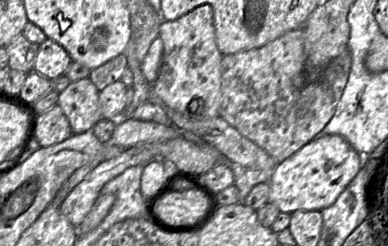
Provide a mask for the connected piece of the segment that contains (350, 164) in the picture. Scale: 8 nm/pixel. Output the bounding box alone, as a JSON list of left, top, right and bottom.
[269,137,363,212]

